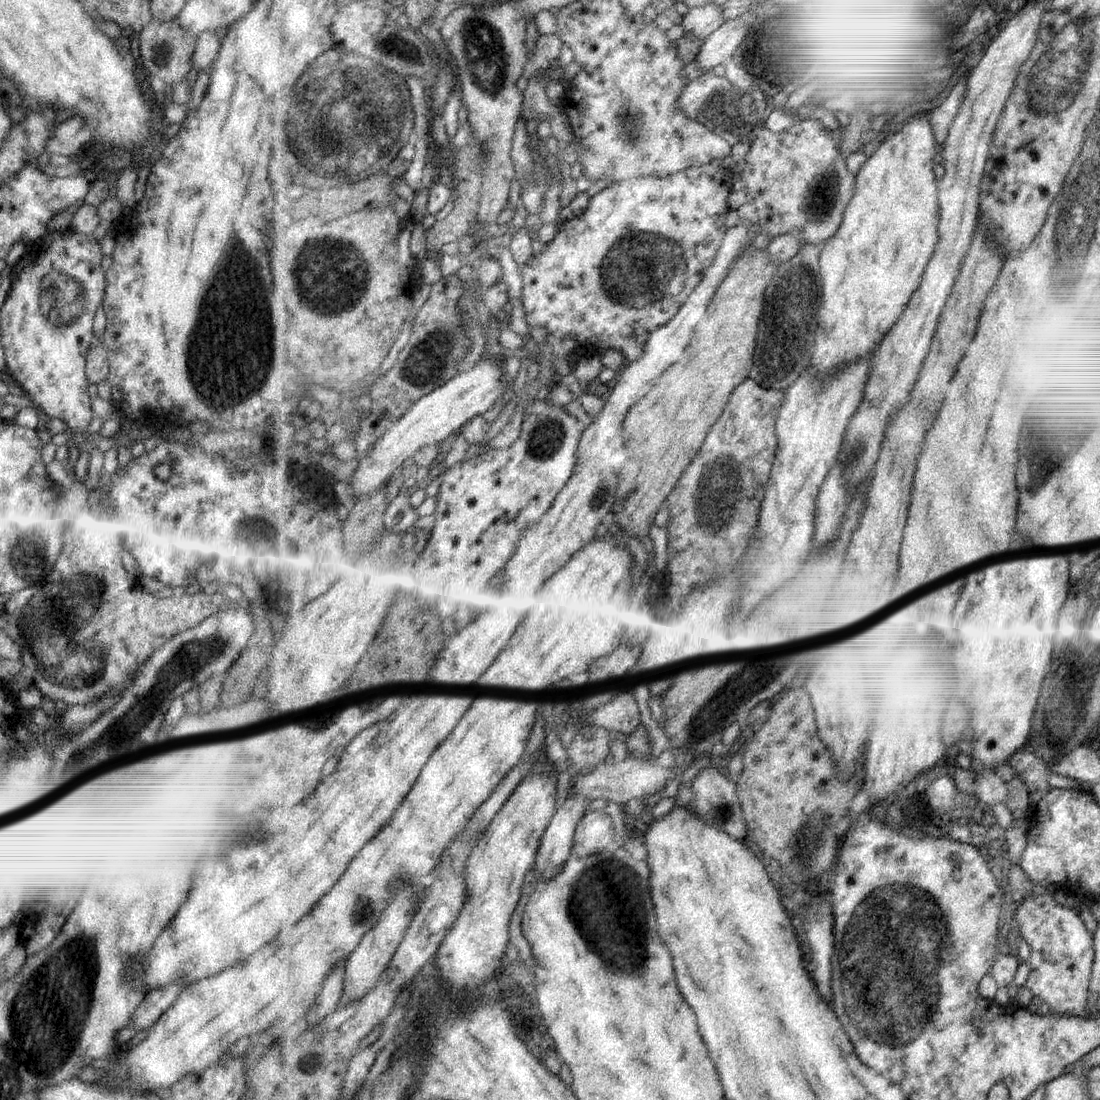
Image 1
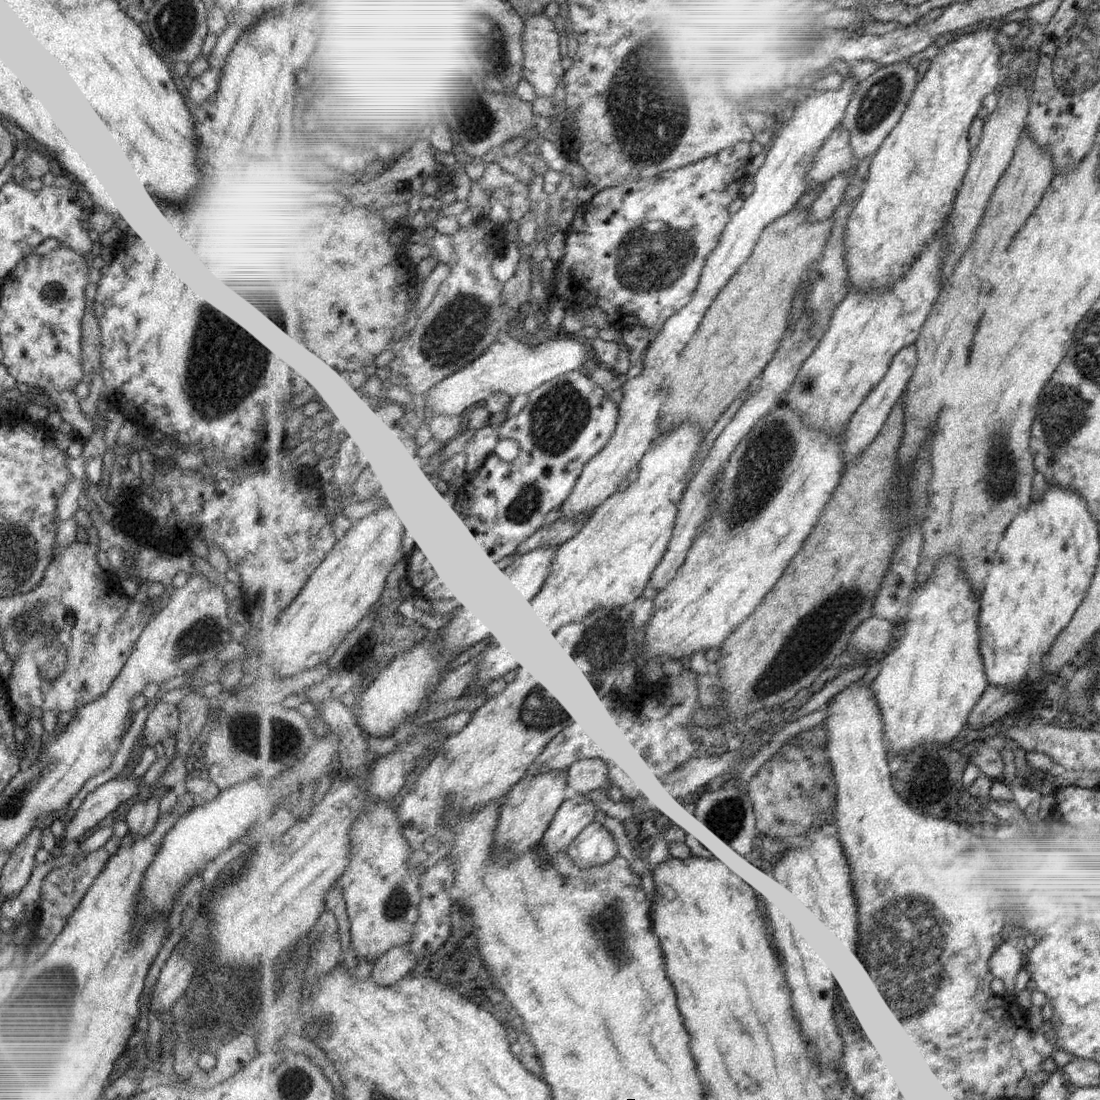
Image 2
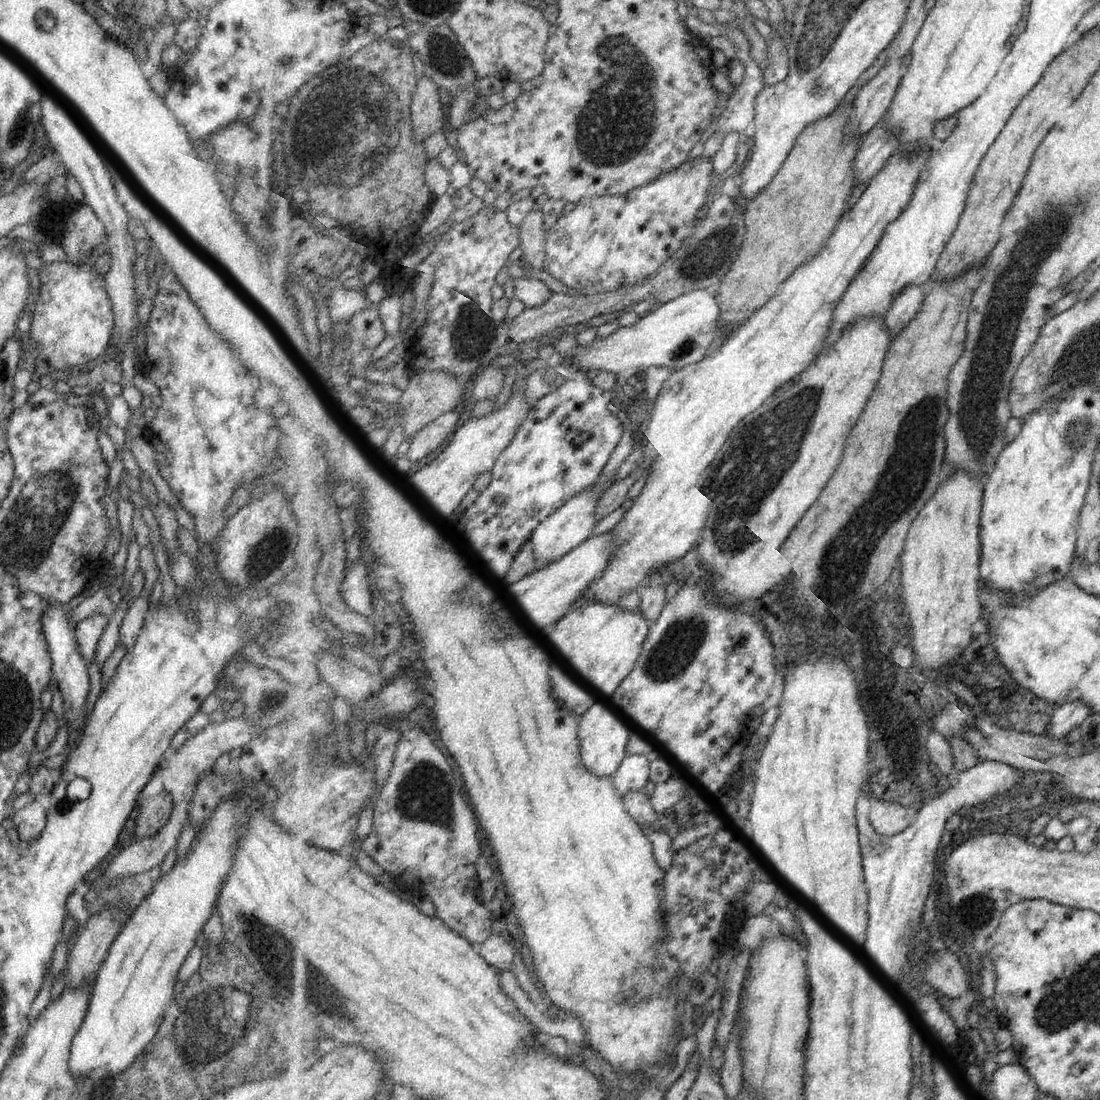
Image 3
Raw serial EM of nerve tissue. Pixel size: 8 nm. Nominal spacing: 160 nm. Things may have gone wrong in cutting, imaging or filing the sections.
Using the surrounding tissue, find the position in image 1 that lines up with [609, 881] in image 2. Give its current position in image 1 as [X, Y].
[621, 858]

